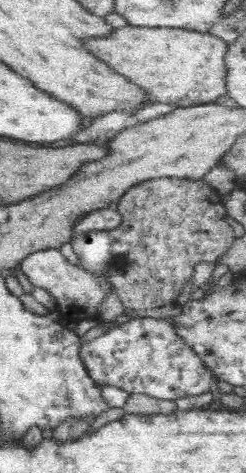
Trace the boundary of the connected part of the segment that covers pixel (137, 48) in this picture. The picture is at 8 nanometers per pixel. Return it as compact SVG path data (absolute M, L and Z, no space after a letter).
M130 24L111 37L87 41L87 50L139 85L151 101L179 108L208 104L228 95L225 56L229 44L213 33L180 28L137 28Z

